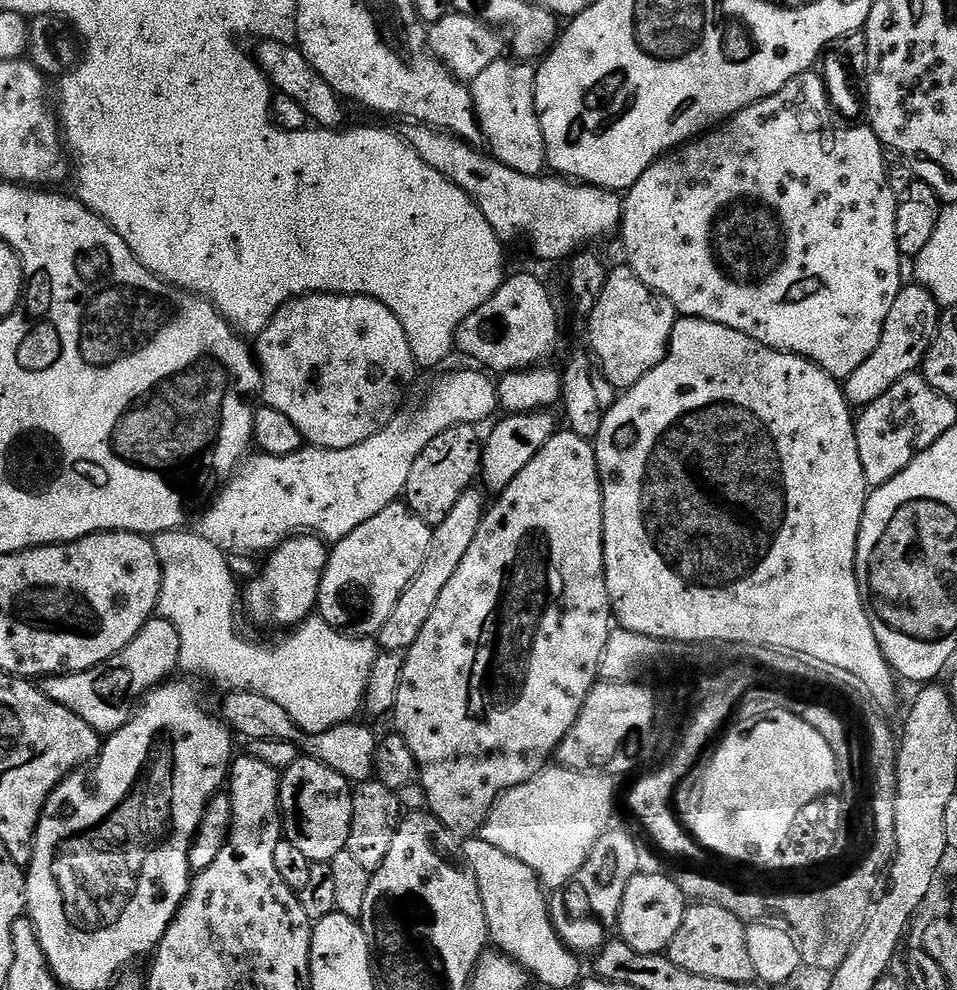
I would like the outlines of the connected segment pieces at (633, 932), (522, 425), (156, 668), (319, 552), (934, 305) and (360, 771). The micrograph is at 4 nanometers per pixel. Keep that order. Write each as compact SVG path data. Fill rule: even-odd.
M641 870L630 882L626 882L626 894L622 894L622 906L618 921L619 939L630 946L638 954L667 953L670 942L674 942L674 934L682 926L682 918L690 906L687 896L678 890L675 879L671 875L663 876L660 872Z
M548 410L514 412L501 415L501 420L497 419L491 425L493 428L489 430L488 436L486 432L483 437L480 453L479 479L482 481L485 493L499 494L504 492L506 486L510 486L510 482L514 482L516 475L522 470L526 470L530 458L534 458L534 454L538 454L538 450L542 450L542 446L546 446L546 442L550 442L550 438L556 435L558 425L556 425L555 418L551 416L552 414Z
M153 618L138 630L136 637L124 649L114 654L114 658L90 670L47 677L42 687L46 698L78 714L78 718L82 718L82 722L89 724L95 732L111 734L131 718L141 698L165 683L175 673L172 671L177 671L179 651L178 630L174 630L170 622Z
M297 534L267 553L264 569L242 588L242 612L260 628L291 630L304 623L317 607L316 599L328 564L325 541L312 534Z
M909 282L901 287L898 298L894 298L894 306L890 306L890 315L886 317L878 346L874 346L874 354L842 382L844 396L853 409L862 410L867 404L873 404L894 386L894 382L913 375L923 365L940 326L941 315L940 304L921 284Z
M235 690L227 693L224 700L224 712L222 719L237 737L245 736L248 742L254 740L281 740L290 742L294 747L300 749L301 753L309 760L322 762L322 766L330 766L342 778L350 782L363 782L373 779L376 770L376 745L378 736L375 736L366 725L361 722L349 722L339 724L330 730L321 732L304 732L278 702L270 702L262 694L253 692L237 692Z

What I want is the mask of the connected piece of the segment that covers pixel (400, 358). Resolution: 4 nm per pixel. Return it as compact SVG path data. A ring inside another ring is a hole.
M318 292L295 297L289 300L283 308L280 308L278 314L274 314L274 318L266 326L266 330L262 330L262 334L255 337L254 355L257 364L260 366L263 403L269 408L286 414L286 418L290 418L290 422L294 422L294 426L298 426L298 430L304 435L305 441L313 448L346 450L350 446L358 446L358 442L366 442L366 438L378 434L378 430L382 430L396 417L396 413L400 411L405 403L404 395L407 394L412 379L418 375L416 359L412 356L410 342L406 338L406 330L402 330L402 322L398 322L398 318L391 310L372 296L350 296L347 294Z

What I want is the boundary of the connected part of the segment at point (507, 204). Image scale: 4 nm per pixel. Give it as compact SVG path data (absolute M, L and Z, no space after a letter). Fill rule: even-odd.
M415 122L407 125L402 138L438 174L454 181L482 210L496 237L509 242L515 236L528 240L540 260L567 261L573 254L592 246L595 240L615 237L624 217L624 201L619 191L582 184L555 174L531 176L506 166L487 151L479 152L469 141L451 132Z

